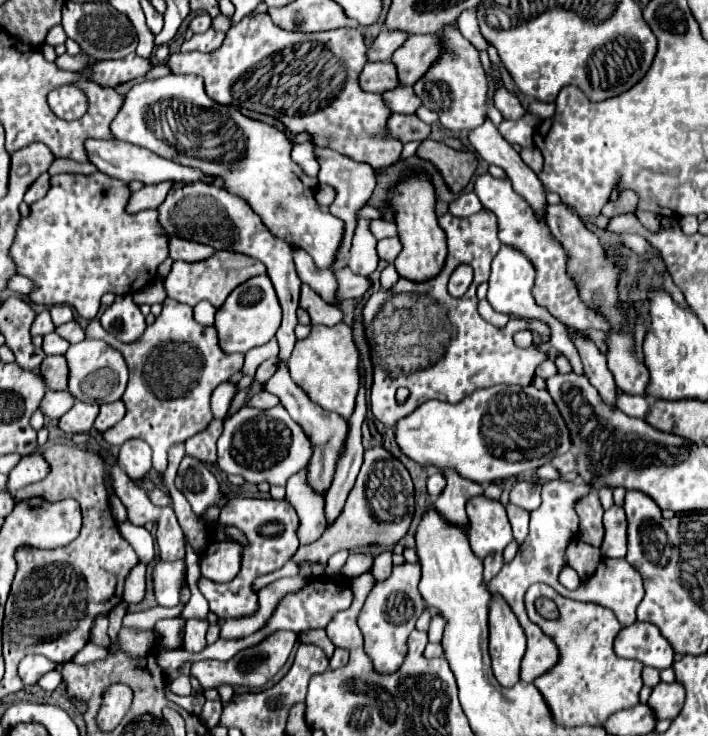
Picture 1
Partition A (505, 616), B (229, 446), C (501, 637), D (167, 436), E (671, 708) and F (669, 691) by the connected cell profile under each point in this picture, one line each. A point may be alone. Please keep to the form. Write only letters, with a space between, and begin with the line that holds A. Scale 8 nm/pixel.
A C
B
D
E F

